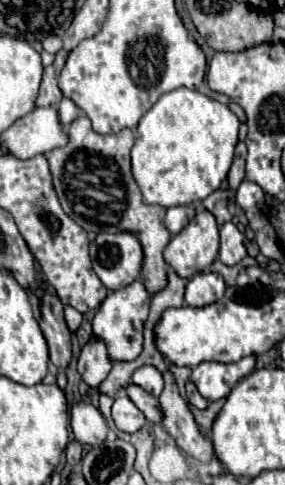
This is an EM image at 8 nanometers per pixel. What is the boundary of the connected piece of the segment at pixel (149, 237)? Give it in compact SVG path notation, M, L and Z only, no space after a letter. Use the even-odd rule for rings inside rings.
M80 116L76 118L70 128L68 128L68 136L70 142L62 148L54 148L48 156L50 162L50 170L52 170L52 178L54 178L54 188L56 194L60 198L60 204L64 208L64 212L76 222L80 224L86 232L110 232L110 234L118 234L118 232L132 232L138 234L138 240L144 248L144 264L142 264L142 282L148 290L148 294L158 294L160 290L164 290L166 286L166 262L162 258L162 252L166 248L166 244L170 242L170 232L164 226L164 214L166 208L164 206L150 206L142 202L142 194L140 188L136 186L136 180L132 178L130 172L130 148L134 144L134 132L132 130L122 130L120 134L110 134L110 136L102 136L98 132L92 130L90 126L90 118L88 116Z

